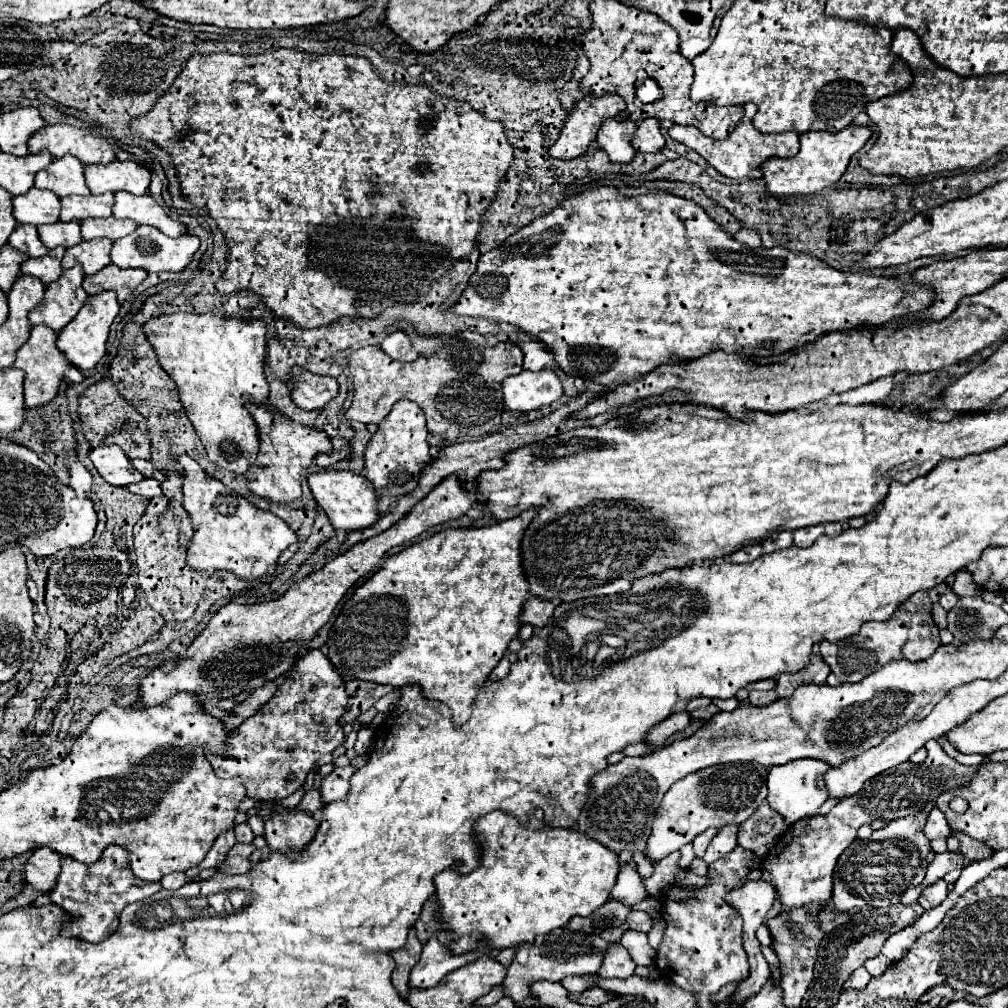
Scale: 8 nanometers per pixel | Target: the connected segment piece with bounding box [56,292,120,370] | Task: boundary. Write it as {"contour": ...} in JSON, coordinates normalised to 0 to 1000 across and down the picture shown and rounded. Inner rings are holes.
{"contour":[[[99,290],[95,294],[87,294],[87,298],[79,306],[79,310],[73,313],[73,317],[63,327],[58,329],[56,341],[63,349],[63,353],[69,357],[71,363],[89,367],[99,359],[99,355],[105,351],[105,337],[107,337],[109,321],[113,319],[117,308],[119,304],[115,300],[115,290]]]}

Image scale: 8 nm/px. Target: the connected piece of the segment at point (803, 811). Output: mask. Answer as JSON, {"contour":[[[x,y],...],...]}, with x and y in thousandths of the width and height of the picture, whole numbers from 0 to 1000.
{"contour":[[[796,752],[796,754],[786,754],[778,760],[766,760],[764,768],[762,768],[762,798],[774,806],[778,810],[778,813],[782,815],[782,819],[786,819],[788,815],[802,812],[806,808],[810,808],[810,804],[821,794],[821,786],[817,782],[817,768],[821,766],[823,758],[821,756],[813,756],[813,754],[806,754],[806,752]]]}

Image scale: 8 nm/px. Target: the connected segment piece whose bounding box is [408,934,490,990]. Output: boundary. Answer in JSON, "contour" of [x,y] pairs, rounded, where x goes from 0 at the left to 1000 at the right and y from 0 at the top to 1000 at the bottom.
{"contour":[[[431,927],[419,942],[419,948],[415,952],[415,956],[409,960],[407,970],[405,970],[405,978],[407,980],[415,980],[415,982],[423,982],[433,978],[444,964],[448,964],[446,960],[456,960],[468,952],[472,952],[476,946],[484,946],[486,940],[480,937],[480,940],[476,938],[470,944],[464,944],[460,948],[448,948],[446,942],[442,938],[438,938],[433,931],[435,927]]]}

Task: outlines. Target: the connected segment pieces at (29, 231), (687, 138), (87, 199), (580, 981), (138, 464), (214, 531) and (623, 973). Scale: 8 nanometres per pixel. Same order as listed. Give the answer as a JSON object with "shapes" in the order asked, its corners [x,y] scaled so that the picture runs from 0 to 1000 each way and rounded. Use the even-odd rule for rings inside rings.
{"shapes":[[[[18,222],[16,228],[8,236],[8,242],[12,246],[28,252],[30,256],[40,256],[48,250],[48,246],[38,236],[36,224],[30,224],[30,222]]],[[[740,103],[738,105],[738,117],[734,119],[734,123],[730,125],[730,129],[718,137],[718,139],[708,139],[708,137],[702,137],[698,135],[694,129],[690,129],[688,125],[667,125],[663,129],[663,133],[671,139],[671,141],[677,141],[679,145],[687,147],[688,151],[692,151],[704,165],[708,165],[716,175],[722,175],[722,177],[740,177],[746,169],[754,167],[756,161],[760,161],[762,157],[786,157],[792,153],[792,133],[790,131],[780,131],[780,133],[756,133],[752,131],[748,125],[746,125],[746,115],[750,113],[750,103]]],[[[99,192],[99,194],[67,194],[60,196],[62,198],[62,210],[60,218],[69,220],[69,218],[83,218],[89,214],[109,214],[111,212],[111,202],[113,194],[111,192]]],[[[563,968],[558,972],[558,978],[563,982],[563,984],[577,984],[577,982],[583,982],[587,980],[591,974],[589,974],[589,968]]],[[[131,456],[131,462],[133,462],[139,470],[143,470],[145,474],[153,474],[153,476],[157,476],[157,478],[163,478],[163,470],[157,468],[157,466],[149,460],[149,456]]],[[[179,452],[177,460],[183,464],[181,502],[185,504],[192,524],[192,534],[187,544],[187,560],[192,565],[222,563],[242,575],[272,569],[276,552],[296,536],[292,526],[274,510],[254,504],[218,476],[206,472],[190,454]]],[[[607,937],[599,946],[593,968],[595,970],[623,970],[629,966],[629,960],[631,956],[625,950],[623,942],[617,937]]]]}

